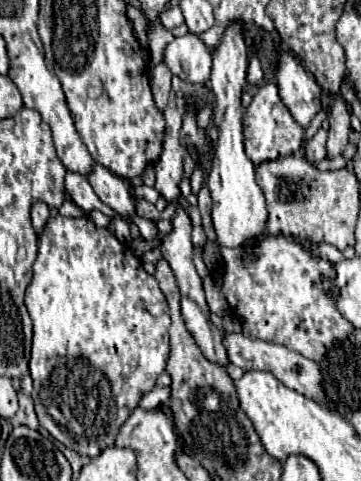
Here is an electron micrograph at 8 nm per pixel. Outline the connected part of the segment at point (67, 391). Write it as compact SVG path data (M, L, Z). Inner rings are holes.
M58 214L46 222L38 238L38 258L24 302L34 322L30 374L34 380L32 400L38 422L66 448L96 458L102 450L114 446L118 430L166 368L170 350L166 298L134 252L106 228L96 228L88 216L76 220Z

